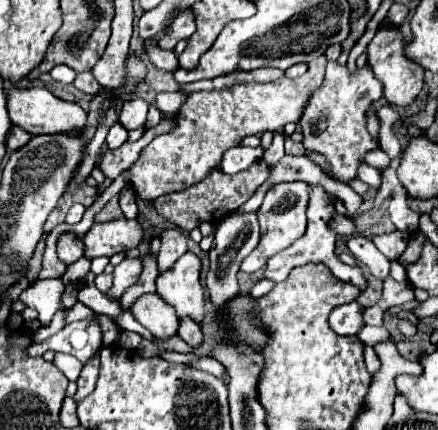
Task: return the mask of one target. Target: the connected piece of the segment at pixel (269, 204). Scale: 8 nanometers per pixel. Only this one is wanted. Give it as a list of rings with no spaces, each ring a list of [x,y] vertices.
[[[282,182],[268,190],[260,210],[258,220],[262,226],[262,240],[258,248],[242,262],[242,272],[258,272],[268,258],[278,254],[280,250],[288,248],[306,232],[306,204],[308,204],[308,184],[306,182]]]

